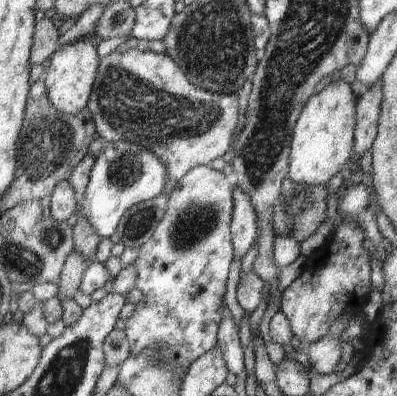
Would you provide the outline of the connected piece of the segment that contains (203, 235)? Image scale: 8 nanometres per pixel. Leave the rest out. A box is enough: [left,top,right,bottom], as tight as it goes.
[124,166,235,370]

